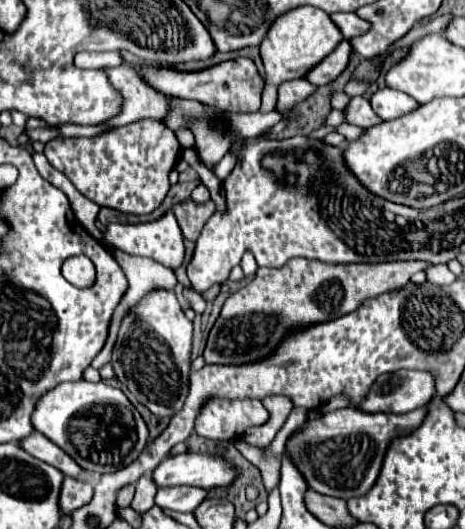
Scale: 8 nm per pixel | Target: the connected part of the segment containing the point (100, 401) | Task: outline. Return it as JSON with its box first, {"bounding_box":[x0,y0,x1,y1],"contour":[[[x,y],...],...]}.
{"bounding_box":[33,383,149,473],"contour":[[[61,383],[37,401],[33,427],[69,453],[85,471],[113,473],[133,463],[145,449],[149,431],[125,393],[107,383]]]}

